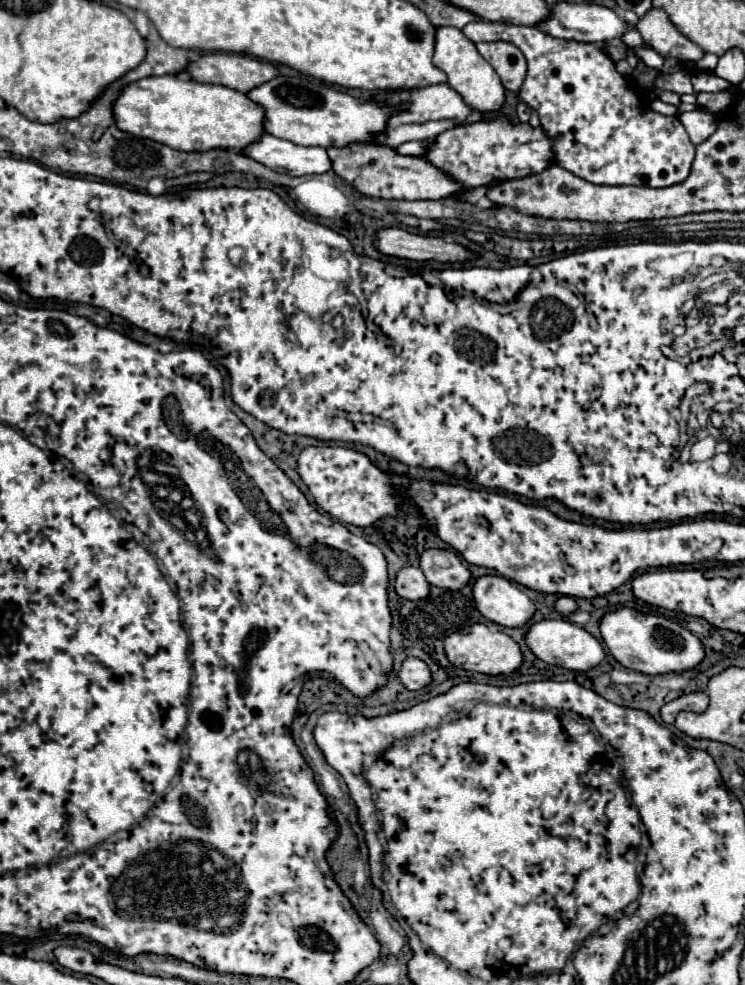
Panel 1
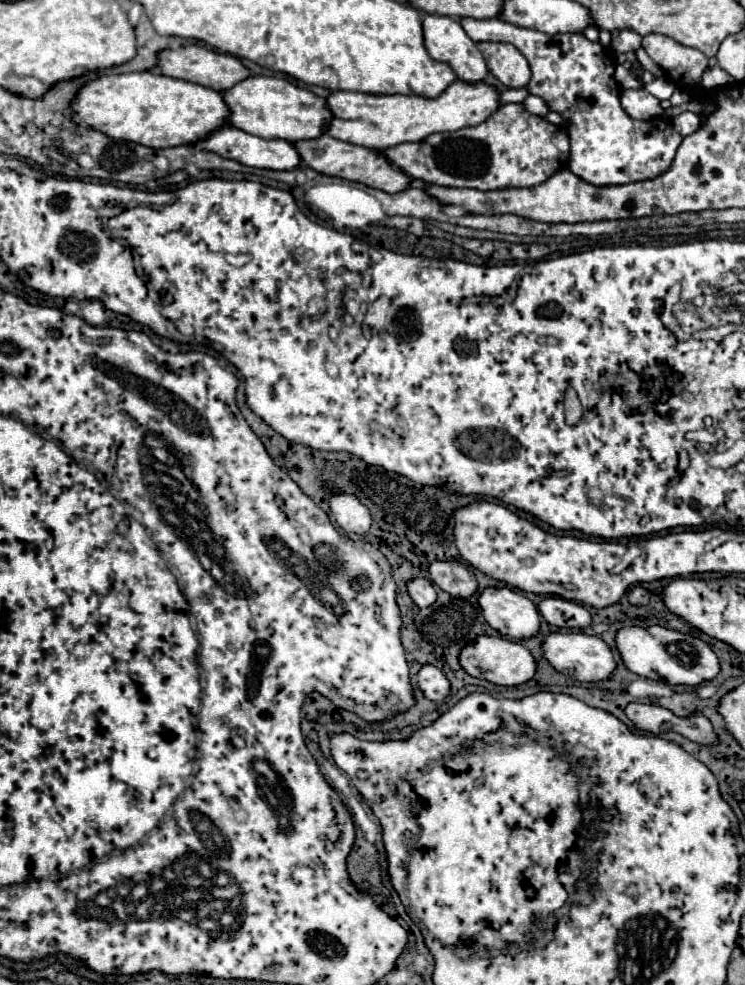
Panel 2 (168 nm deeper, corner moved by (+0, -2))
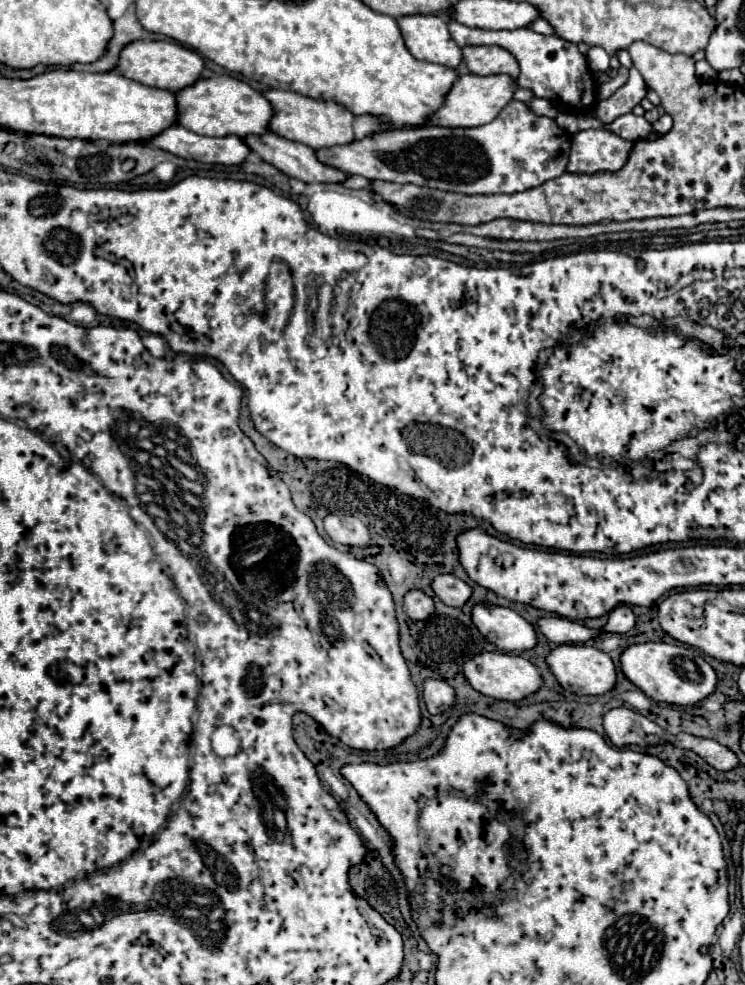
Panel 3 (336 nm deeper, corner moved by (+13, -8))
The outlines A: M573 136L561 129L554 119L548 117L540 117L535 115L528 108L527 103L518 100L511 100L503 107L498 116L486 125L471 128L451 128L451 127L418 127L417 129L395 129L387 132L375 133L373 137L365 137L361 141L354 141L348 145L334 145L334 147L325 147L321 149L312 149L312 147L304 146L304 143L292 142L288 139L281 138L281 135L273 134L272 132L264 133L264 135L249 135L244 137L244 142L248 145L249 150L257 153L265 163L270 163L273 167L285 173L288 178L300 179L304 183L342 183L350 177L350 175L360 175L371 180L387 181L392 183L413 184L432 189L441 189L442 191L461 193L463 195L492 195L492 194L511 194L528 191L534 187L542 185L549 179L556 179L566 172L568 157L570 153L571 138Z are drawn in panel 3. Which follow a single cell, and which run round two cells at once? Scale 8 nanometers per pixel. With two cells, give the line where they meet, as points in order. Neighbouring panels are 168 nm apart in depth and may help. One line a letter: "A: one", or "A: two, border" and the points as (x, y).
A: two, border (316, 150), (315, 155), (322, 162), (326, 165), (337, 166), (349, 175)

